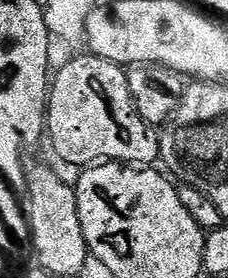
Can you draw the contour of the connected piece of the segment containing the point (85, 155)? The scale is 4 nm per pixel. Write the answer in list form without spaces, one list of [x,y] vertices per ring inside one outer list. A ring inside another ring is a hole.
[[[83,54],[69,64],[55,69],[50,80],[46,136],[52,139],[52,148],[60,160],[79,166],[95,166],[101,162],[115,162],[129,166],[152,166],[160,160],[160,138],[153,125],[138,114],[134,98],[130,98],[127,71],[121,65],[103,60],[101,56]]]

